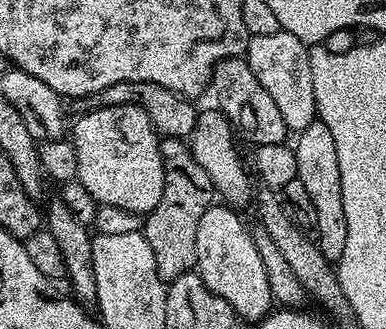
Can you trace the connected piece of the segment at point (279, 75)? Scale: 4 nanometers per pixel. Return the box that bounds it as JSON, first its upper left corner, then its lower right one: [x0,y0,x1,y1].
[244,31,318,131]

